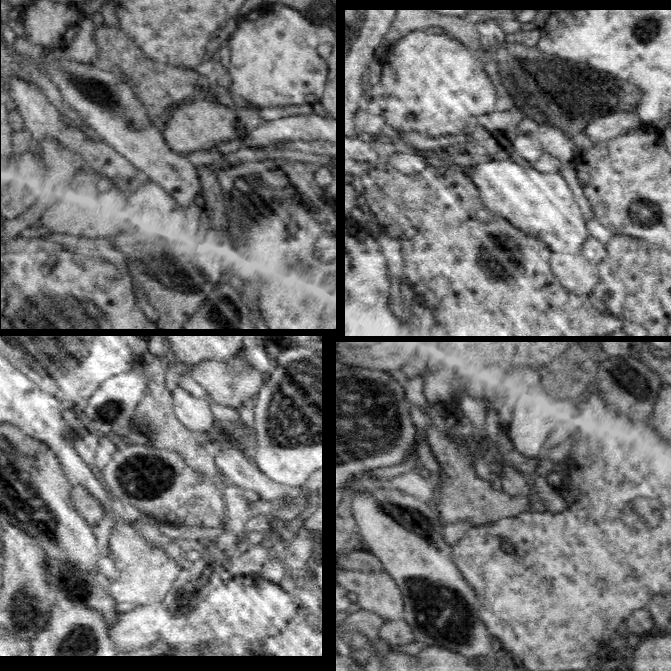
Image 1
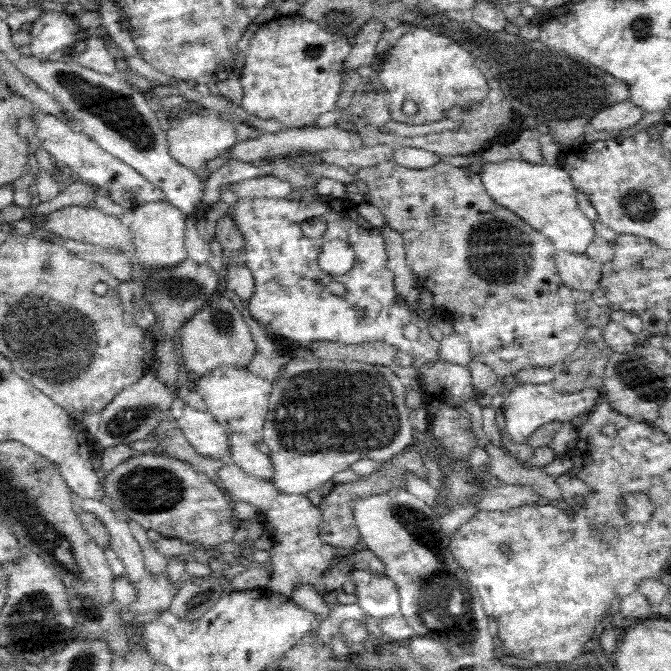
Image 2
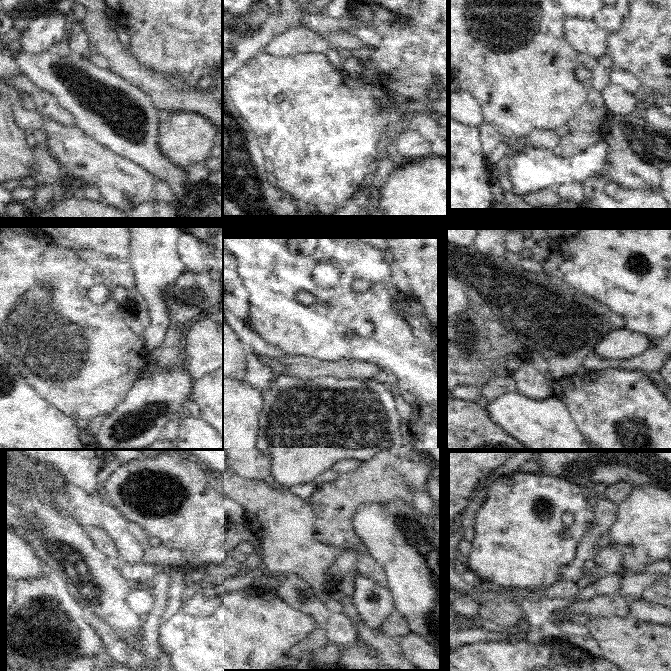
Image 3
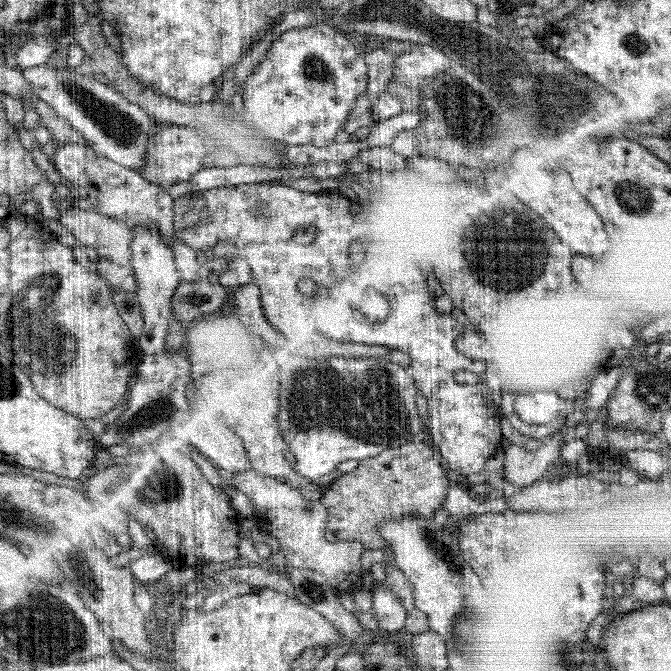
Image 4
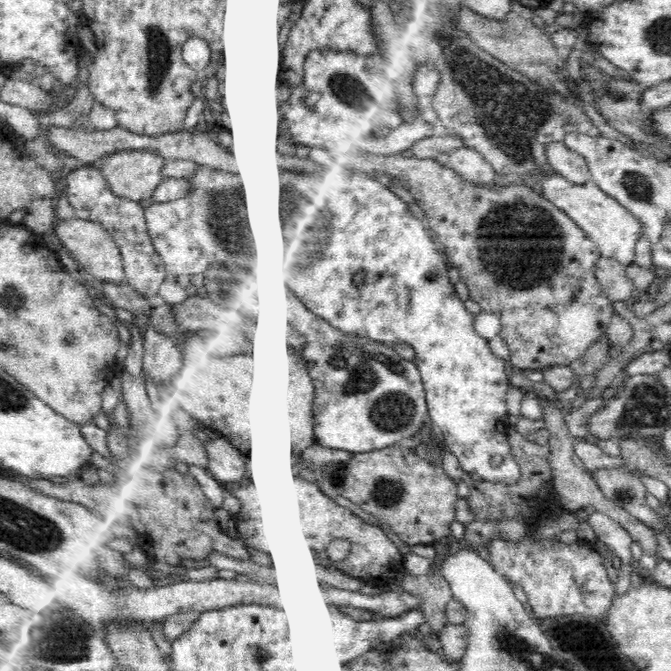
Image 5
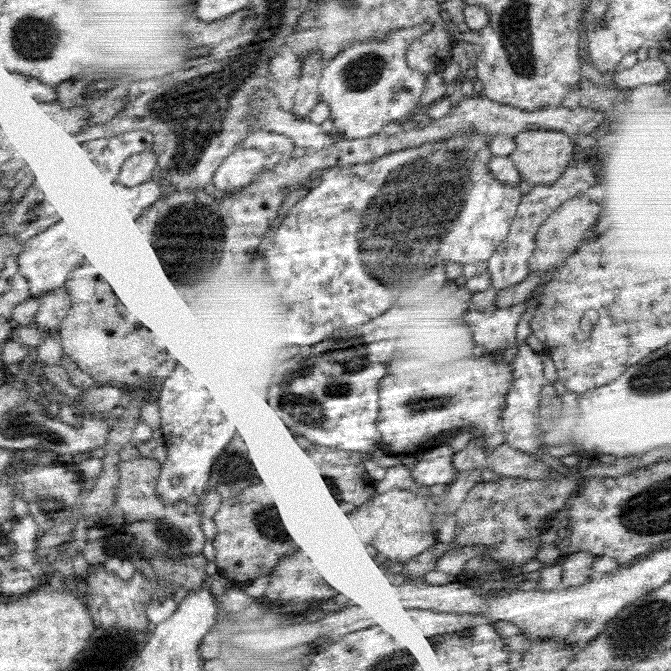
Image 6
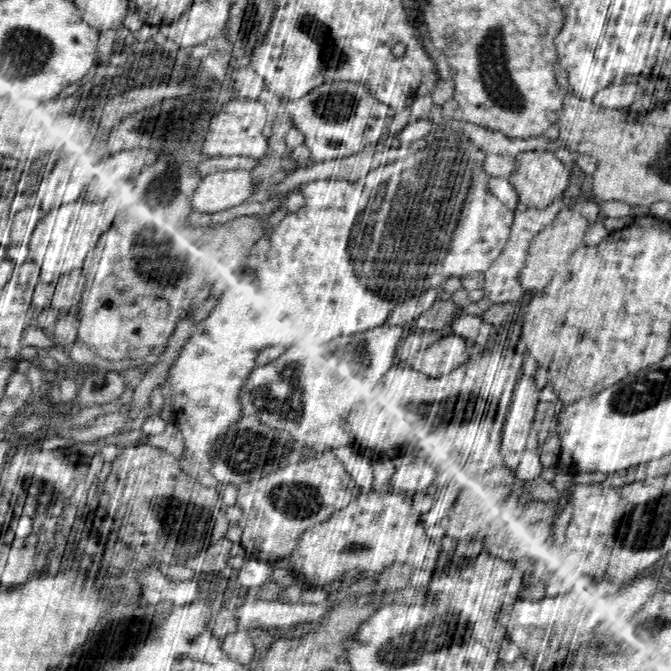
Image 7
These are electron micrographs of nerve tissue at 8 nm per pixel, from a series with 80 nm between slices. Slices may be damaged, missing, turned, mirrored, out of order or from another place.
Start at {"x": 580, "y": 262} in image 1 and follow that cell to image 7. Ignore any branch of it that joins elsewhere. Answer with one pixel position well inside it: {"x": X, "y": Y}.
{"x": 69, "y": 289}

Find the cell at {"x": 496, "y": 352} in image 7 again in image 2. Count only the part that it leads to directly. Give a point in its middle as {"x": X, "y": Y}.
{"x": 238, "y": 401}

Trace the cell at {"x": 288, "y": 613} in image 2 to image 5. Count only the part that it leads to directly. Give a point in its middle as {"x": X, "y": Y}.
{"x": 236, "y": 648}

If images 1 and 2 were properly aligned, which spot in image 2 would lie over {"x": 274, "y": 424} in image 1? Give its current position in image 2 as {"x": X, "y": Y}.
{"x": 281, "y": 437}

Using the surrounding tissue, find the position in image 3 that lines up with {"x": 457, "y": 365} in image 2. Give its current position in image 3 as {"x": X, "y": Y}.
{"x": 460, "y": 125}

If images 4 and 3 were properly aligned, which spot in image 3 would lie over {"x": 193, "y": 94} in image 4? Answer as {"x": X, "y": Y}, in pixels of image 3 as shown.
{"x": 195, "y": 83}

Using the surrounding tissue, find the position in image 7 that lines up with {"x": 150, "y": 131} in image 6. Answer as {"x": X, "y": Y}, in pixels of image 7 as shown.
{"x": 135, "y": 150}

